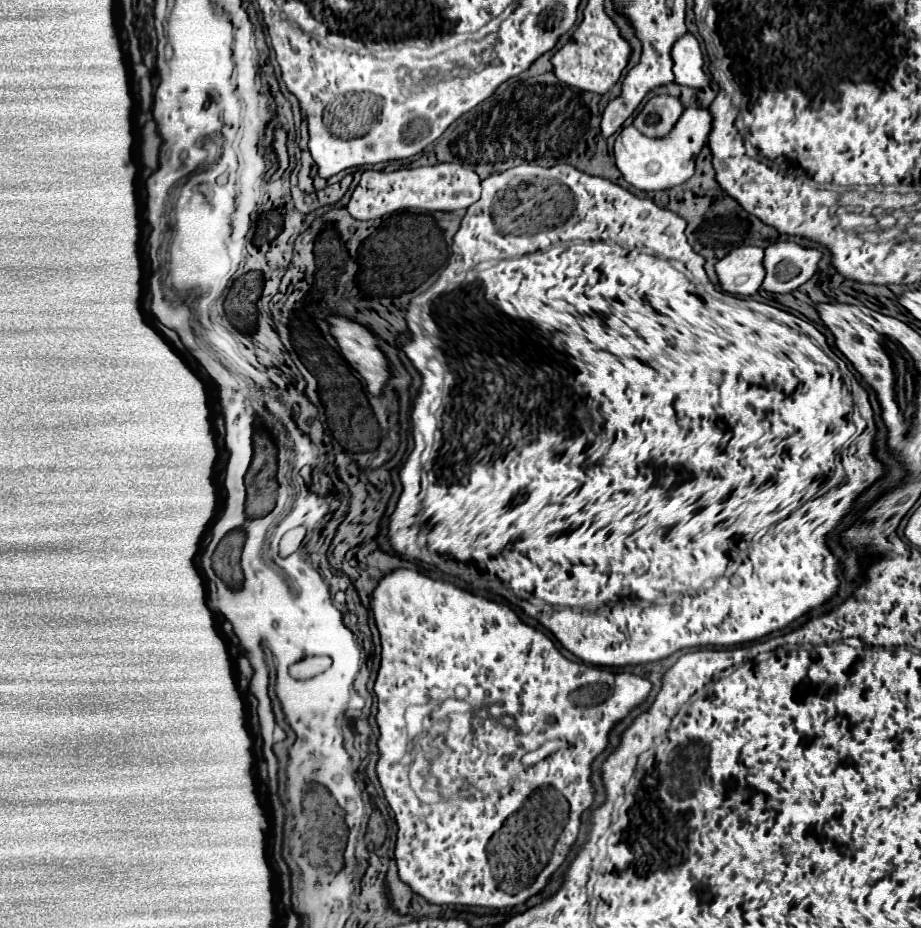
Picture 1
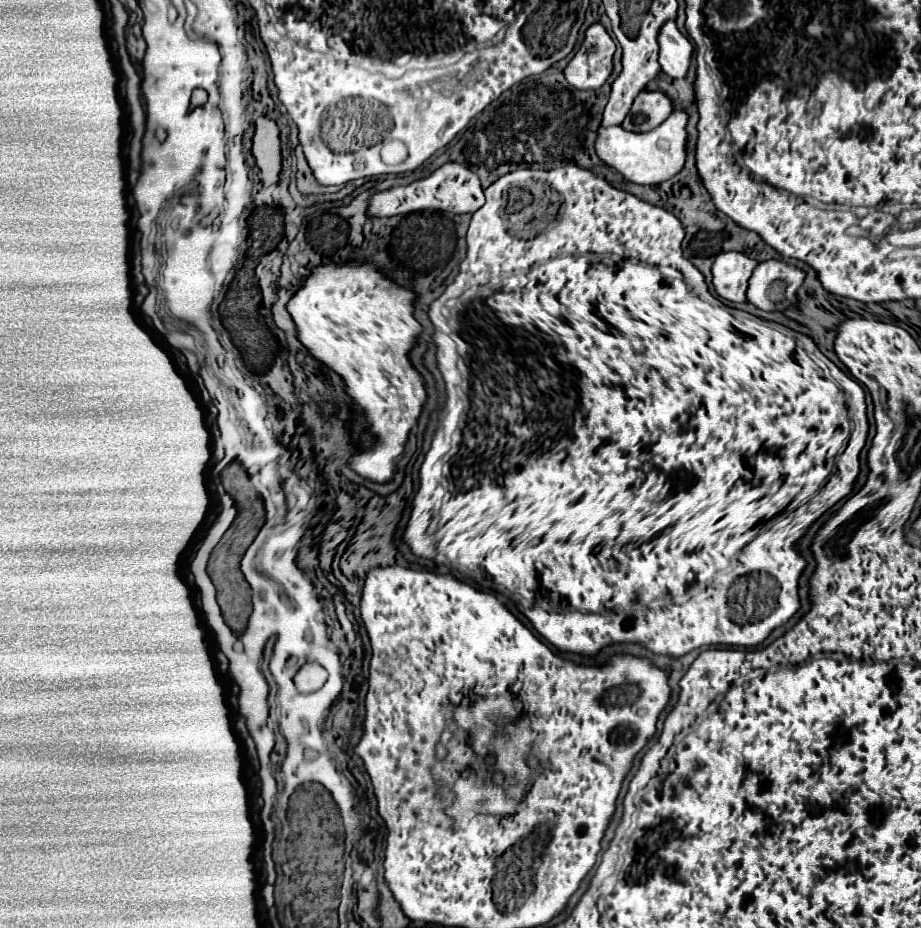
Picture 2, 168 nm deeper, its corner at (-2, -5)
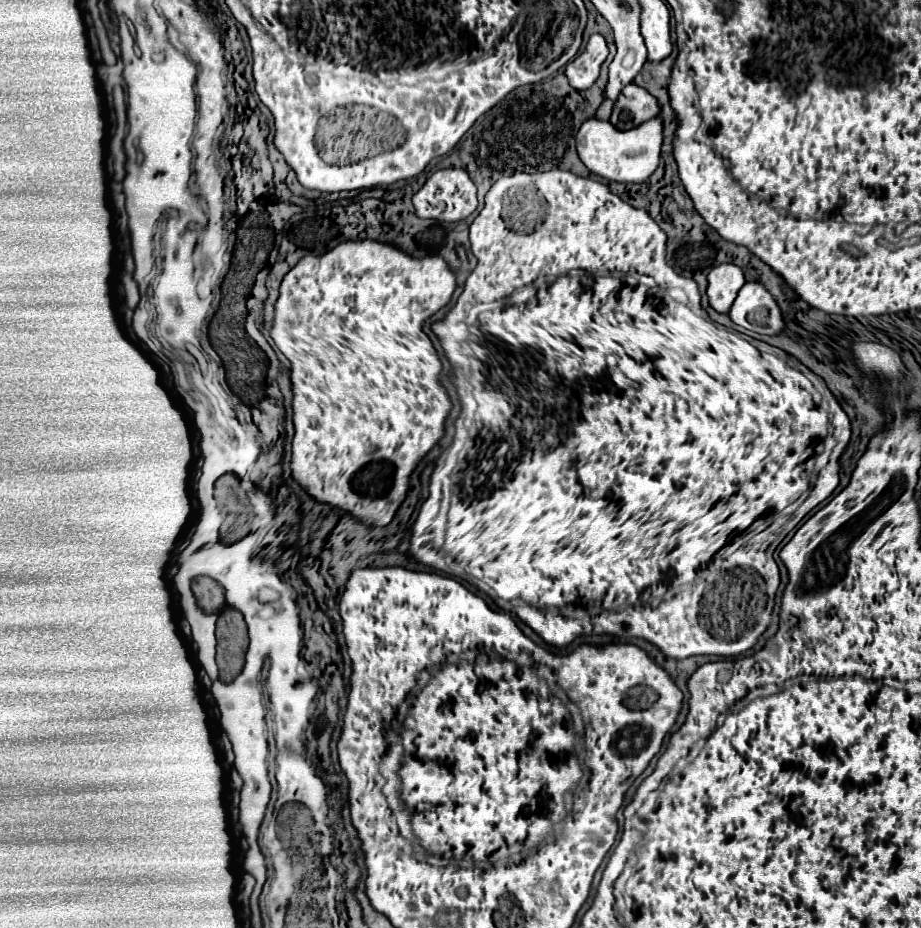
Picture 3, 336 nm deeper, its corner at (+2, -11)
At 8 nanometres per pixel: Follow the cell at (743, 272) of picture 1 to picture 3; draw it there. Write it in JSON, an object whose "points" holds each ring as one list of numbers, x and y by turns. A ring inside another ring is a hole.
{"points":[[722,263,708,273,708,301,718,313,728,313,738,289,746,283,744,273,734,263]]}

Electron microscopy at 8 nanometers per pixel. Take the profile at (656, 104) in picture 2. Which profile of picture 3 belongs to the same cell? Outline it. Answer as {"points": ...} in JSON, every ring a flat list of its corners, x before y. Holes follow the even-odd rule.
{"points":[[630,83,622,89,618,101,614,103,610,123,620,131,630,131,648,119,656,119,658,115,658,99,654,99,654,95,650,95,646,89]]}

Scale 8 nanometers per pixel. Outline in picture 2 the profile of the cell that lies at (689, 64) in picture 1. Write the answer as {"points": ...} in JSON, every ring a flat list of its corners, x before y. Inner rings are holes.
{"points":[[666,21,660,27,658,33,658,45,660,45,660,53,658,53,658,63,662,67,664,73,668,73,670,77,678,79,684,77,688,67,690,67,690,59,694,53,692,43,676,29,674,21]]}

